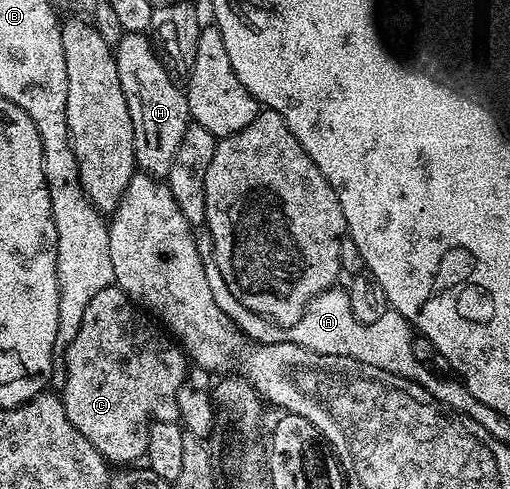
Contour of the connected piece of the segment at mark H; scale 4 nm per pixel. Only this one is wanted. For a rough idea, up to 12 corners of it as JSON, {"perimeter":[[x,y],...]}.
{"perimeter":[[142,33],[114,60],[137,170],[165,180],[192,120],[185,90]]}

